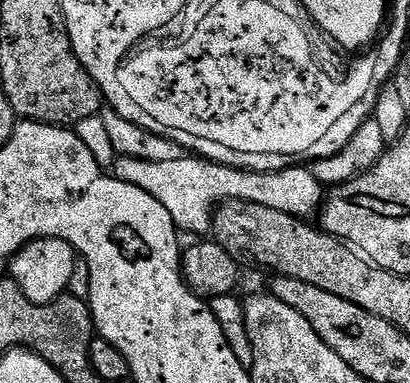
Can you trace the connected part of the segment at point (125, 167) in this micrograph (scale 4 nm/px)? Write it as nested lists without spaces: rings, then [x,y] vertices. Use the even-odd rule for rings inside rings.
[[[195,155],[174,159],[174,163],[154,163],[117,156],[114,176],[134,187],[142,187],[146,195],[154,195],[154,199],[158,199],[158,203],[162,203],[162,207],[170,211],[170,219],[174,219],[177,230],[184,235],[211,234],[212,218],[218,206],[226,201],[245,201],[270,207],[273,211],[286,211],[286,215],[308,219],[311,218],[312,212],[313,216],[321,208],[326,196],[325,186],[320,185],[318,179],[314,179],[311,168],[301,167],[296,163],[287,167],[268,167],[272,169],[235,167],[232,163],[220,165],[217,161],[209,161]]]

